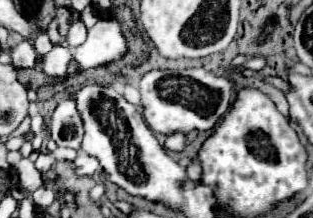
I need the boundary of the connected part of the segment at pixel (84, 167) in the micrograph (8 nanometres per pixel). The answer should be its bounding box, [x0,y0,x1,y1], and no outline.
[73,151,99,175]

